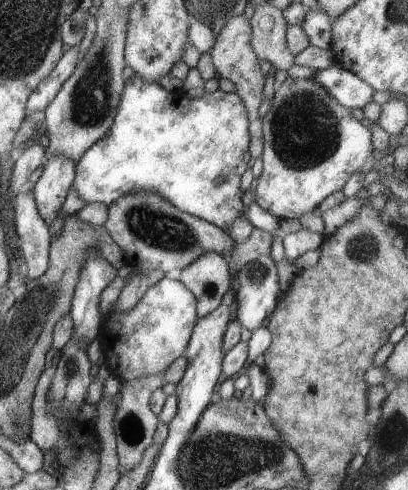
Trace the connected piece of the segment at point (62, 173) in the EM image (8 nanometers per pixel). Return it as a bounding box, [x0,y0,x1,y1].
[32,156,76,225]

